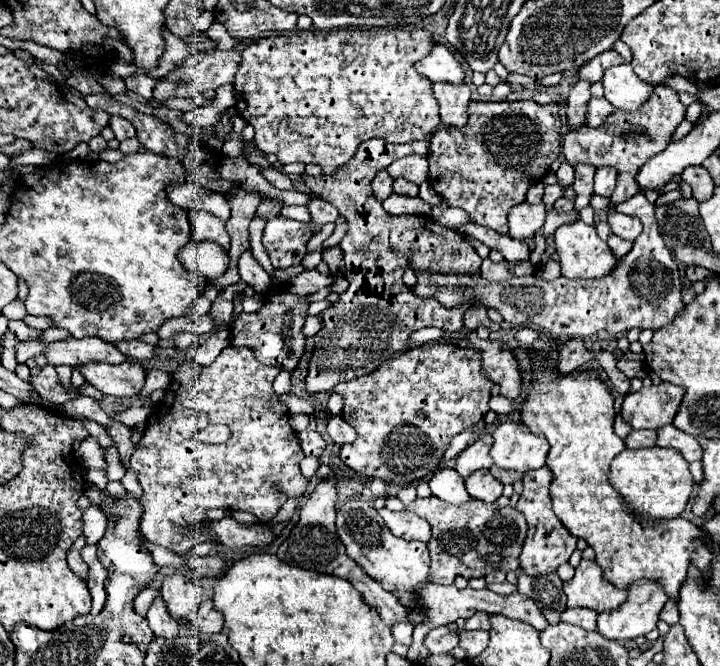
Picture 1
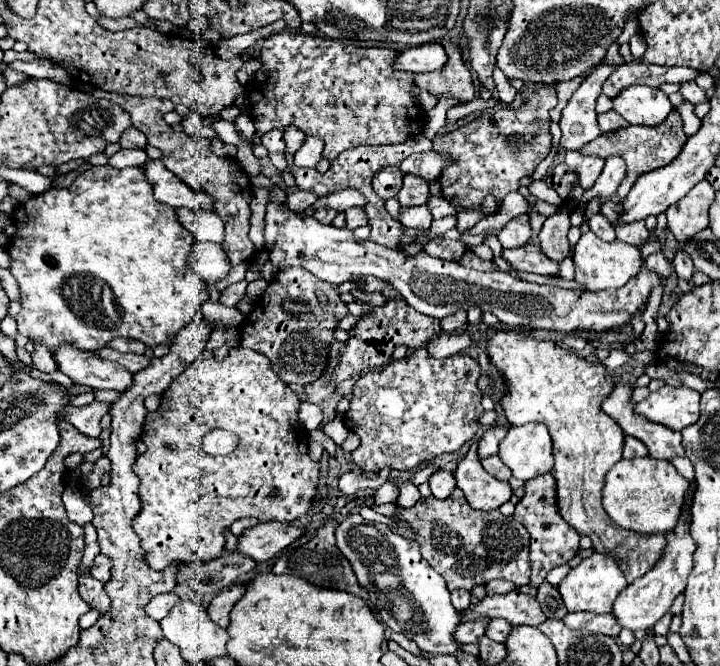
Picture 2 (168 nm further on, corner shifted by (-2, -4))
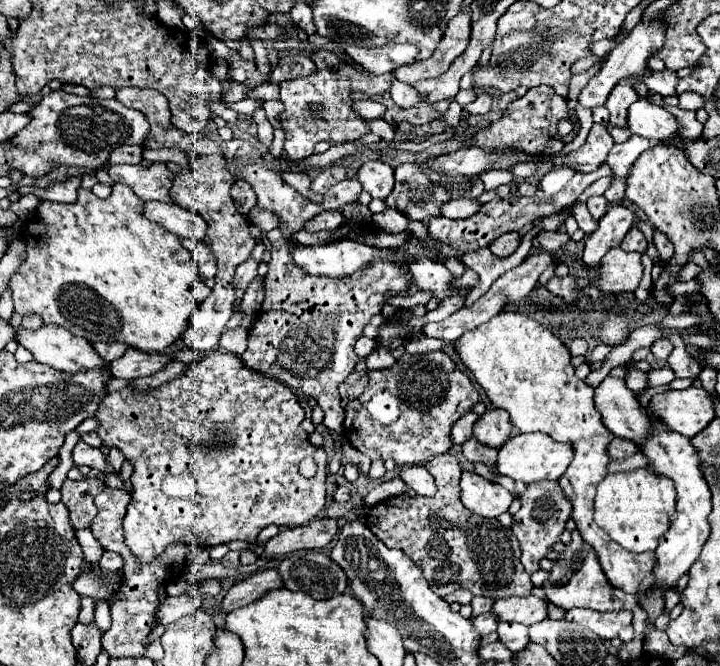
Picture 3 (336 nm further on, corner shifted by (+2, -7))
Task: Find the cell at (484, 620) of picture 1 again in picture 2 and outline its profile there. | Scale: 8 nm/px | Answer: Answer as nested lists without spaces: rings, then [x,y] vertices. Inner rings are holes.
[[[489,620],[485,636],[489,636],[495,642],[505,642],[509,630],[511,630],[511,624],[507,620]]]

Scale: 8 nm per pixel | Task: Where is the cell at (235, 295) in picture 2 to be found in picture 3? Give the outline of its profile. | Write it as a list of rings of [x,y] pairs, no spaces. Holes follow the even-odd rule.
[[[253,257],[243,261],[235,271],[235,287],[245,289],[257,277],[257,267],[259,267],[259,261],[255,261]]]

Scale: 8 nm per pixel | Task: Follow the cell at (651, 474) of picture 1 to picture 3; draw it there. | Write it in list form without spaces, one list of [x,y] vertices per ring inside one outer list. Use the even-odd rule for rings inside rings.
[[[633,469],[625,473],[609,473],[599,485],[595,495],[595,521],[631,553],[655,551],[659,537],[669,529],[675,511],[675,487],[669,479],[655,475],[649,469]]]

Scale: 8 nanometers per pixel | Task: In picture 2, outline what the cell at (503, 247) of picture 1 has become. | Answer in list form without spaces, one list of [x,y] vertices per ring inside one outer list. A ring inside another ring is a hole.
[[[525,244],[521,248],[511,248],[511,250],[505,248],[503,260],[513,270],[525,270],[525,272],[543,274],[543,276],[555,276],[557,274],[557,262],[549,260],[537,244]]]

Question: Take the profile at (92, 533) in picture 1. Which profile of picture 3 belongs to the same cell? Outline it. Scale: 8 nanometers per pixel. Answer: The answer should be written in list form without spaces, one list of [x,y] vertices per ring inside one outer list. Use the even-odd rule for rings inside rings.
[[[81,599],[79,621],[81,621],[81,623],[91,623],[91,621],[93,621],[93,601],[91,601],[91,599]]]

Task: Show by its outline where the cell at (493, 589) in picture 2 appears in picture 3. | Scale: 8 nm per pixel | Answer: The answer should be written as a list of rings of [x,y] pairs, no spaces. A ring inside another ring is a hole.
[[[473,597],[471,607],[473,607],[473,617],[477,617],[477,615],[481,615],[481,613],[491,611],[493,601],[491,601],[491,599],[487,599],[487,597]]]

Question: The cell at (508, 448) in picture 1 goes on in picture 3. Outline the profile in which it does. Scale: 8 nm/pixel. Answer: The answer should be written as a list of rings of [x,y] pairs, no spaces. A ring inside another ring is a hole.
[[[519,433],[499,449],[497,469],[501,471],[501,475],[511,477],[513,481],[535,483],[543,479],[559,479],[571,461],[573,461],[573,447],[569,447],[569,443],[557,443],[549,439],[549,435],[545,433]]]

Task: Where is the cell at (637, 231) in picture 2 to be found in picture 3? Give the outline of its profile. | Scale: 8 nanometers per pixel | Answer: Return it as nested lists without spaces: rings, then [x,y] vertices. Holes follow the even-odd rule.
[[[631,227],[629,233],[625,235],[623,243],[621,243],[621,249],[623,251],[639,251],[639,253],[645,253],[647,239],[645,239],[645,235],[637,227]]]

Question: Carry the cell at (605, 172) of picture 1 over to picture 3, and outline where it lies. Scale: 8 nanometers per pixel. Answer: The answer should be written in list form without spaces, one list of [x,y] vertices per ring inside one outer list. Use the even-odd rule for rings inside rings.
[[[631,135],[625,143],[621,145],[613,145],[613,149],[609,151],[607,155],[607,165],[613,169],[615,177],[627,177],[635,159],[645,151],[649,149],[651,143],[649,139],[643,139],[643,137],[637,137],[637,135]]]

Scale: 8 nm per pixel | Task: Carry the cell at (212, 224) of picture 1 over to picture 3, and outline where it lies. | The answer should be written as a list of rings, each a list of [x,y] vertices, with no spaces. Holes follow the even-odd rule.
[[[149,201],[143,207],[143,215],[163,225],[167,231],[179,235],[179,237],[191,237],[191,239],[203,239],[207,231],[207,223],[201,219],[201,215],[181,209],[175,203],[161,203],[161,201]]]

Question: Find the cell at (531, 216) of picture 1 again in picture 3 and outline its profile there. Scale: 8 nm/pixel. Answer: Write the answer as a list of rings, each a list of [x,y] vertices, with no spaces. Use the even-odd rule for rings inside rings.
[[[507,233],[507,235],[501,235],[499,239],[495,239],[491,245],[489,245],[489,249],[491,249],[491,253],[493,255],[497,255],[497,257],[509,257],[511,253],[515,253],[515,249],[519,247],[519,241],[521,241],[521,235],[519,233]]]

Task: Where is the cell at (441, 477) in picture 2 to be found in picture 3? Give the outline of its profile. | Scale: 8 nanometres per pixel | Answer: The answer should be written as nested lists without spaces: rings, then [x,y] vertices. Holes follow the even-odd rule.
[[[421,465],[401,469],[399,479],[405,481],[405,485],[409,485],[417,495],[433,495],[435,493],[435,481],[429,475],[429,471]]]

